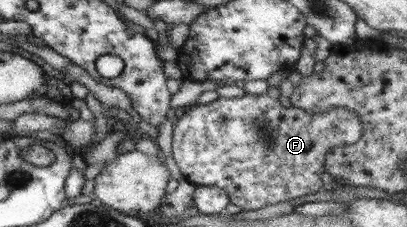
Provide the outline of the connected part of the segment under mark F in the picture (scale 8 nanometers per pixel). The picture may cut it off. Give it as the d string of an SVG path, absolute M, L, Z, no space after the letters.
M246 93L241 98L218 97L208 104L196 104L181 111L172 133L172 155L186 180L197 186L219 187L230 196L230 203L243 210L296 199L308 193L324 192L320 177L326 151L334 146L353 144L362 136L362 121L348 107L332 107L322 113L308 113L291 105L284 107L266 94Z

